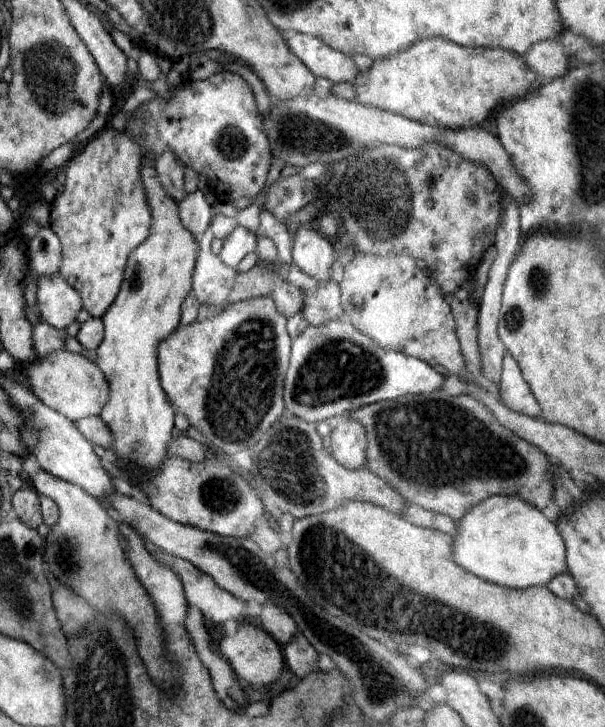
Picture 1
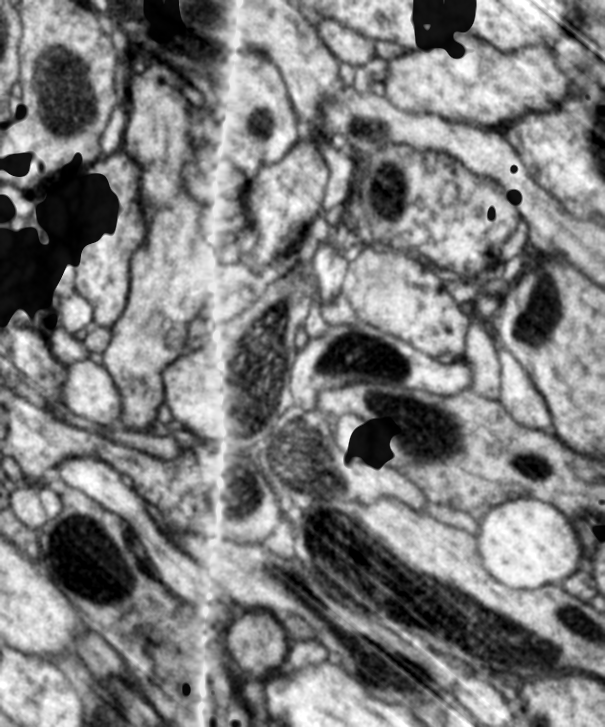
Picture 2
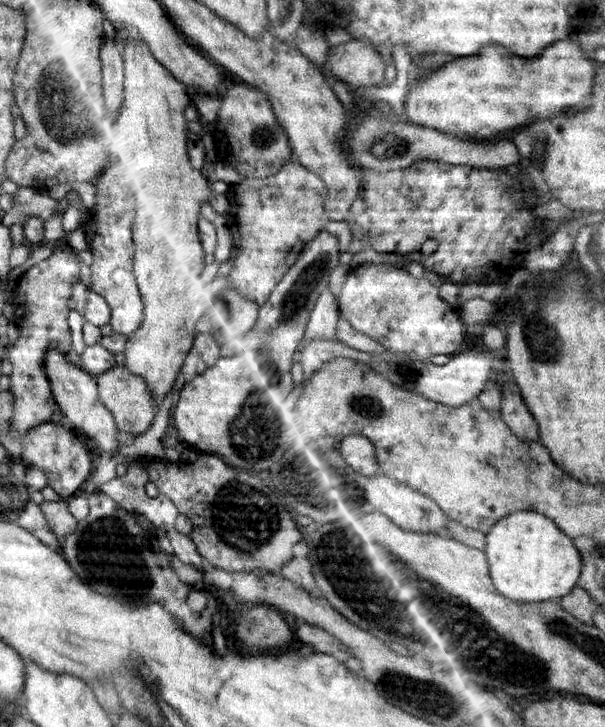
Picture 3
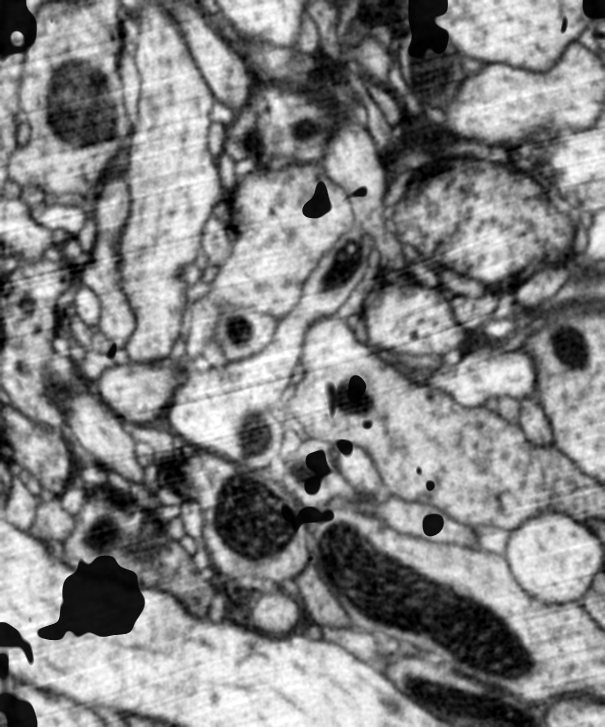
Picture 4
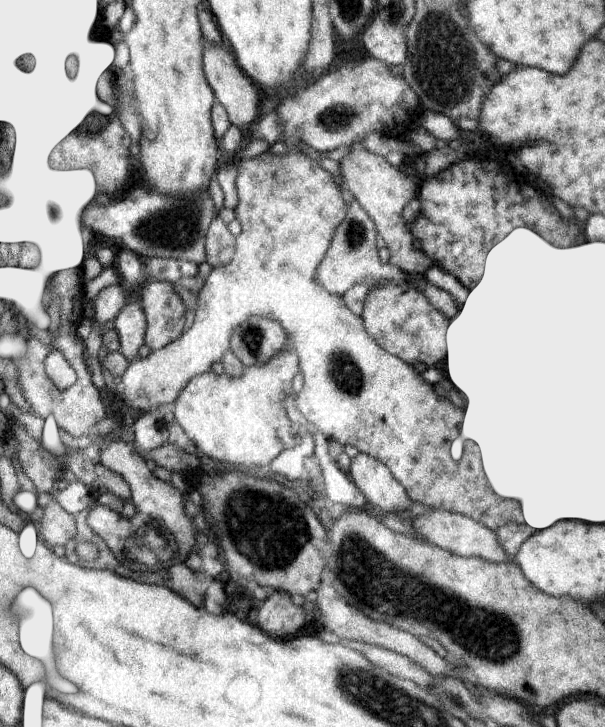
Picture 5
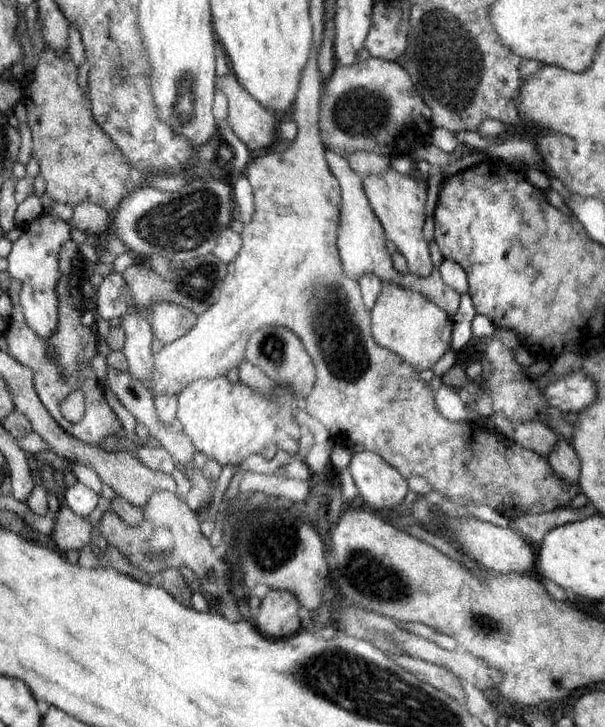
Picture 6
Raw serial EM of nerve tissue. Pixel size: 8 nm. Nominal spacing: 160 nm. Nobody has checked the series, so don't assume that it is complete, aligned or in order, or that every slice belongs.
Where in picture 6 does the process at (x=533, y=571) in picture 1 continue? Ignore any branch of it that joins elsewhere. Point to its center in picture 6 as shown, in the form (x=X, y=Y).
(x=594, y=558)

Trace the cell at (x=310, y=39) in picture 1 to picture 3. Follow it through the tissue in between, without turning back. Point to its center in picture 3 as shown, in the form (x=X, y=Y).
(x=357, y=63)

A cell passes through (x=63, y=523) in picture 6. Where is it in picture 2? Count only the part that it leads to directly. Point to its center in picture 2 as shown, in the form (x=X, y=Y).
(x=27, y=504)

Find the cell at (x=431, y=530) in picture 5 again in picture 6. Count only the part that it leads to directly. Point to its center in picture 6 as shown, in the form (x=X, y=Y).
(x=498, y=549)

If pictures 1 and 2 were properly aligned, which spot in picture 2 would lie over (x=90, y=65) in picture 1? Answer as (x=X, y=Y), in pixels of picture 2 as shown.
(x=97, y=67)

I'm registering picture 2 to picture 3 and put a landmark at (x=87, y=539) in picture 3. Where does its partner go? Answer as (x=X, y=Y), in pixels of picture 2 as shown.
(x=68, y=533)

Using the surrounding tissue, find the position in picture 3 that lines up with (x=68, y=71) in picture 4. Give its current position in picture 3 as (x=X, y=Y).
(x=65, y=81)

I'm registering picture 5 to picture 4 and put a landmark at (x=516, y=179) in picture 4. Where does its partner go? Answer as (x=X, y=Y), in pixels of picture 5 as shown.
(x=515, y=185)

